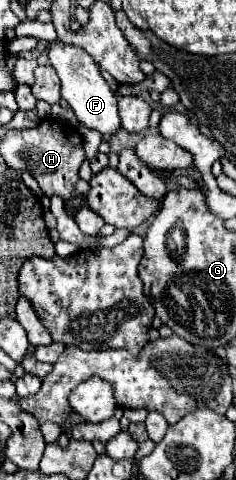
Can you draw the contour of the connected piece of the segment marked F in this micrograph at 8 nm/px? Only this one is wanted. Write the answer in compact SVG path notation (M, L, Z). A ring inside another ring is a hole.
M53 43L49 45L49 61L61 79L61 97L75 111L79 123L85 125L87 129L99 131L101 135L117 135L117 131L121 129L121 121L117 113L117 95L101 77L99 65L93 63L91 55L81 51L81 47Z

